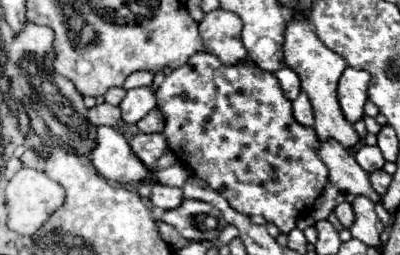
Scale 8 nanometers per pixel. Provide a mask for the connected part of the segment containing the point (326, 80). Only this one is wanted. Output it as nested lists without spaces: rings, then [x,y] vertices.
[[[294,16],[294,20],[288,22],[286,40],[284,40],[284,62],[286,62],[286,66],[290,66],[300,76],[302,90],[308,94],[308,98],[312,102],[314,118],[316,118],[314,128],[316,128],[318,138],[322,142],[336,140],[346,150],[354,148],[360,142],[360,136],[354,130],[354,126],[344,118],[340,104],[338,104],[338,80],[340,80],[342,72],[346,70],[346,60],[342,60],[342,56],[338,56],[336,52],[326,48],[318,40],[314,26],[310,22],[302,20],[302,16]]]

